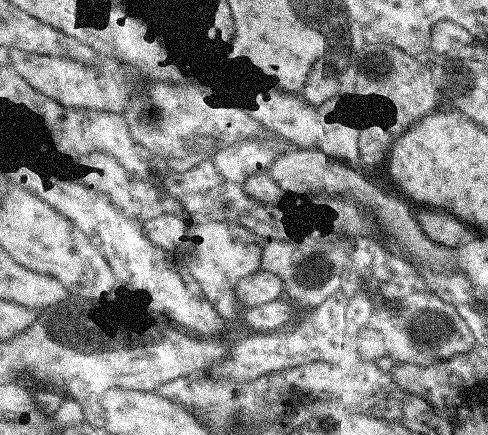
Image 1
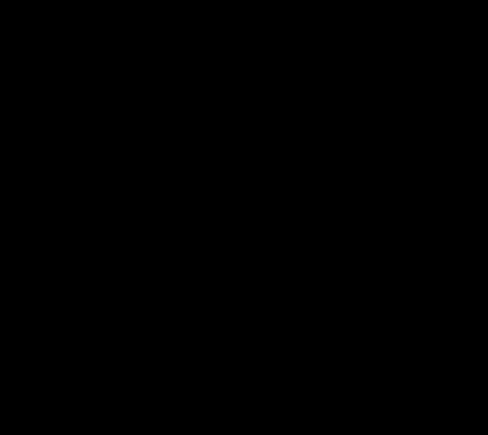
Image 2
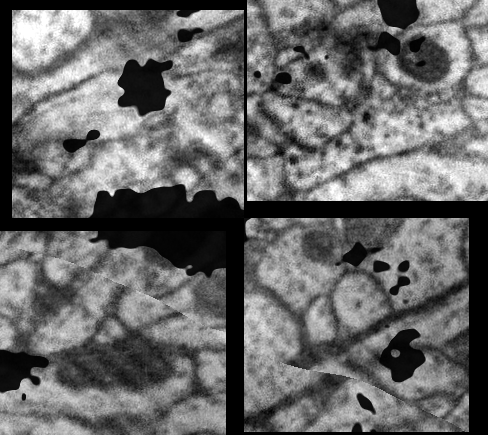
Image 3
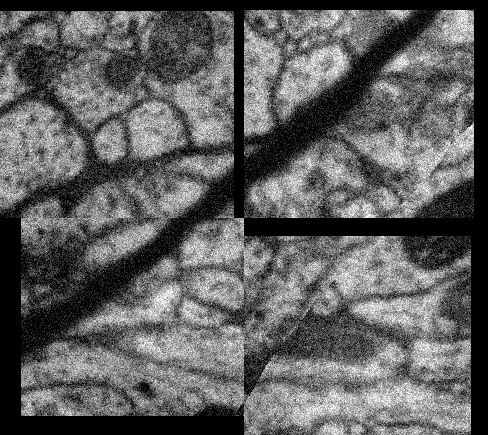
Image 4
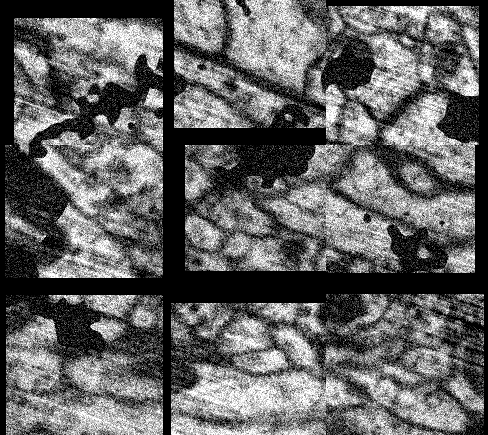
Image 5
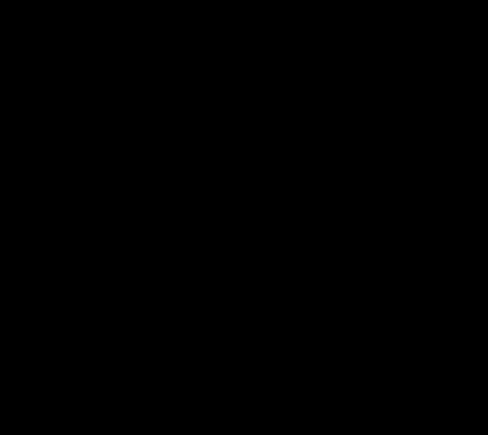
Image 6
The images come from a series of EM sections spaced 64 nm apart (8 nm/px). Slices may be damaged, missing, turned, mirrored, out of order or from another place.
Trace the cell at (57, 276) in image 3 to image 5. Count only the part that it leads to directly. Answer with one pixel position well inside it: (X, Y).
(200, 234)

